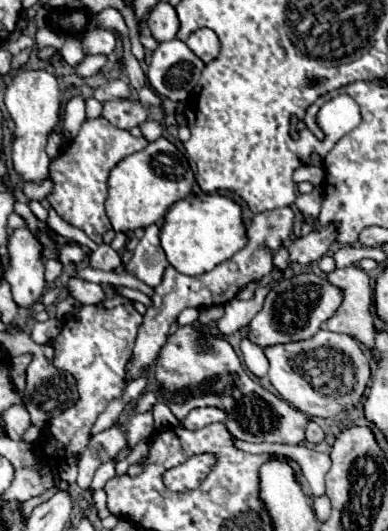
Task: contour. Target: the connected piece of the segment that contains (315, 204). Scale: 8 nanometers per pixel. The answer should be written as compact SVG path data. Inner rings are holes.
M315 188L311 194L299 194L295 200L295 206L301 210L305 220L309 220L309 218L317 218L317 214L321 210L321 200L323 200L321 190Z

